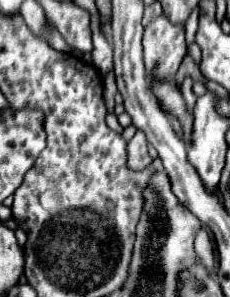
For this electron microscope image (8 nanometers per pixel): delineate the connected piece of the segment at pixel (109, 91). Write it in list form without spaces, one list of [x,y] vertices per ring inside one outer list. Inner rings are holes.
[[[109,72],[107,76],[105,76],[105,80],[103,80],[103,96],[105,96],[105,102],[107,102],[107,106],[109,106],[109,110],[113,112],[113,106],[115,106],[115,102],[113,102],[113,96],[117,94],[117,86],[115,86],[115,76],[113,76],[113,72]]]

